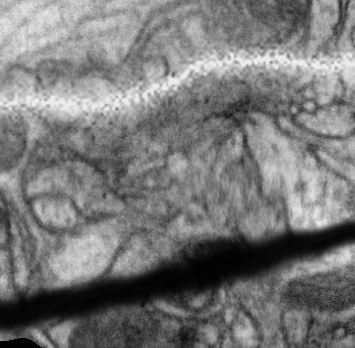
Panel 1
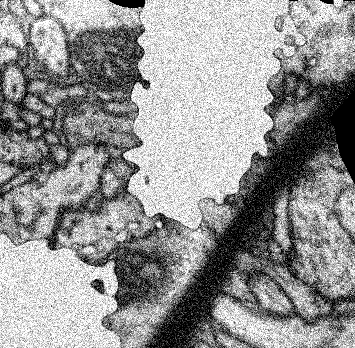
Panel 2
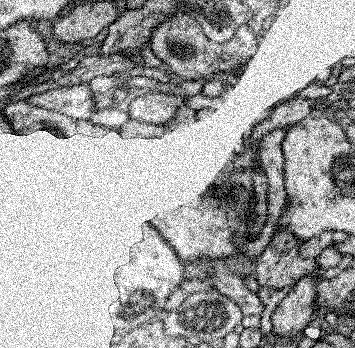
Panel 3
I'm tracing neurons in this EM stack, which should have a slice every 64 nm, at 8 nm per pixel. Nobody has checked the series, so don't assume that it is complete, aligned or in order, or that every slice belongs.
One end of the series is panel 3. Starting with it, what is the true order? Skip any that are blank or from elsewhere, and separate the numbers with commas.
3, 1, 2

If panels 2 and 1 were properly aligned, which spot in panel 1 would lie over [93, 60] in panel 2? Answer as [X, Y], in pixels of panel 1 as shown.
[278, 25]

